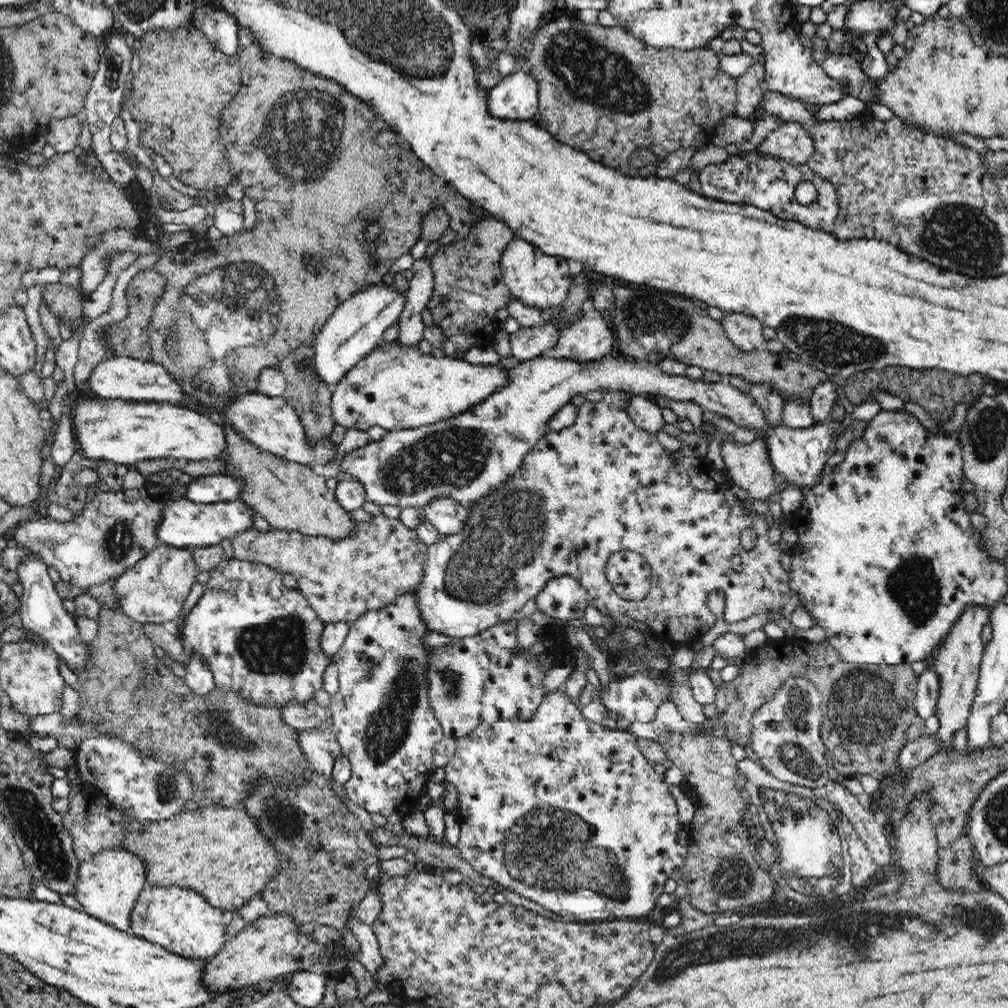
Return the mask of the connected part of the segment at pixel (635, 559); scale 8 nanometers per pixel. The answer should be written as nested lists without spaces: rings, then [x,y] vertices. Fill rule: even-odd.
[[[620,551],[607,562],[607,578],[617,596],[626,601],[640,601],[651,588],[651,569],[641,554]]]

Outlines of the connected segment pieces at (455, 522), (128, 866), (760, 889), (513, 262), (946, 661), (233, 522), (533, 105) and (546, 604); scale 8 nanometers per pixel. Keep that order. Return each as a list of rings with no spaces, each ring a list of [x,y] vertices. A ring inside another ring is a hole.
[[[450,495],[434,498],[422,508],[425,520],[433,524],[442,534],[453,534],[460,531],[468,518],[468,509],[456,502]]]
[[[110,847],[98,852],[92,858],[79,864],[79,880],[76,886],[76,900],[84,912],[100,919],[114,928],[128,932],[131,927],[131,912],[140,891],[147,884],[146,861],[124,847]]]
[[[662,732],[656,741],[660,743],[673,765],[682,770],[685,785],[692,786],[698,796],[698,802],[694,804],[698,812],[693,816],[687,830],[692,846],[681,870],[684,890],[687,890],[689,901],[696,907],[696,910],[704,911],[704,914],[732,912],[741,906],[750,906],[756,902],[768,902],[772,898],[776,882],[772,878],[772,874],[769,873],[768,867],[758,857],[756,846],[752,846],[752,842],[748,841],[748,833],[746,828],[742,826],[742,820],[749,811],[747,810],[746,813],[746,808],[751,808],[748,807],[751,802],[744,789],[740,790],[736,784],[737,761],[731,753],[731,741],[726,737],[678,732]]]
[[[515,238],[508,243],[500,259],[500,268],[512,296],[529,308],[544,312],[562,306],[572,286],[572,273],[564,257],[548,256],[530,242]]]
[[[987,604],[966,606],[960,618],[953,623],[950,633],[944,640],[944,646],[939,649],[938,657],[934,662],[933,669],[939,676],[940,685],[939,697],[934,710],[939,726],[935,738],[941,742],[938,751],[950,748],[954,732],[964,728],[968,718],[970,718],[979,682],[982,650],[985,648],[980,632],[982,632],[982,626],[988,622],[990,614],[991,608]]]
[[[187,498],[168,501],[163,508],[163,520],[155,528],[161,544],[178,548],[207,547],[220,544],[223,538],[236,538],[238,534],[250,532],[254,509],[242,499],[212,503],[198,503]]]
[[[512,71],[488,95],[489,110],[497,118],[533,120],[538,114],[539,88],[531,71]]]
[[[570,576],[548,582],[535,599],[538,610],[562,620],[564,622],[562,626],[566,626],[566,622],[576,618],[582,620],[584,608],[589,606],[587,592]]]

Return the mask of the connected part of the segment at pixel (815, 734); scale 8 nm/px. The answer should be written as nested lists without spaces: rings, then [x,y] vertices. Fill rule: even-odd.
[[[796,676],[786,679],[773,699],[754,714],[750,745],[762,766],[772,776],[811,789],[822,788],[829,781],[824,758],[827,748],[821,739],[821,700],[821,692],[816,684]]]

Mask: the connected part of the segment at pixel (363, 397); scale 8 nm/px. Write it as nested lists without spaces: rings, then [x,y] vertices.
[[[384,341],[368,353],[352,370],[333,387],[330,408],[335,424],[346,429],[367,431],[372,426],[382,426],[388,431],[411,429],[431,425],[447,418],[459,416],[467,410],[474,409],[478,404],[511,382],[511,371],[498,367],[496,364],[472,365],[464,359],[444,356],[426,355],[420,352],[417,344],[404,345],[400,341]]]

